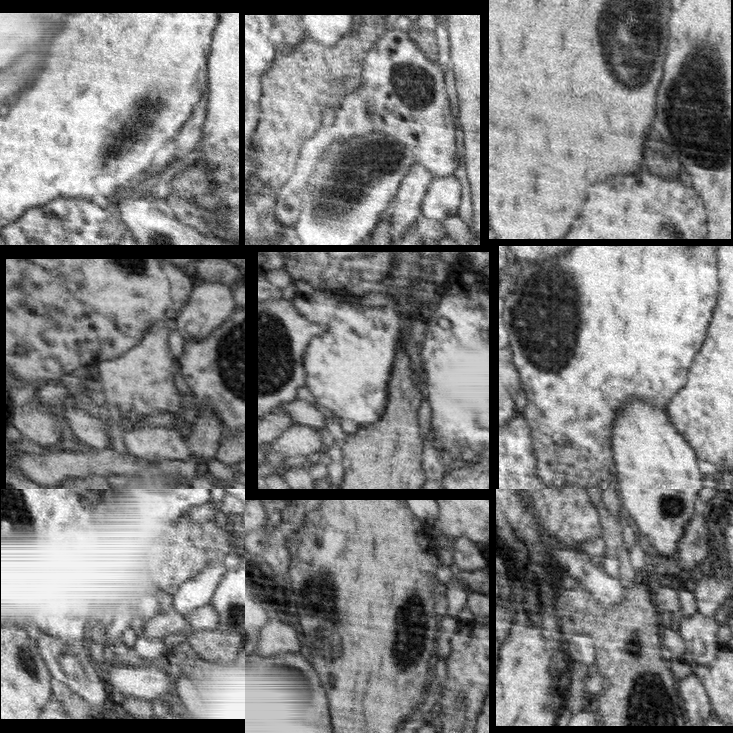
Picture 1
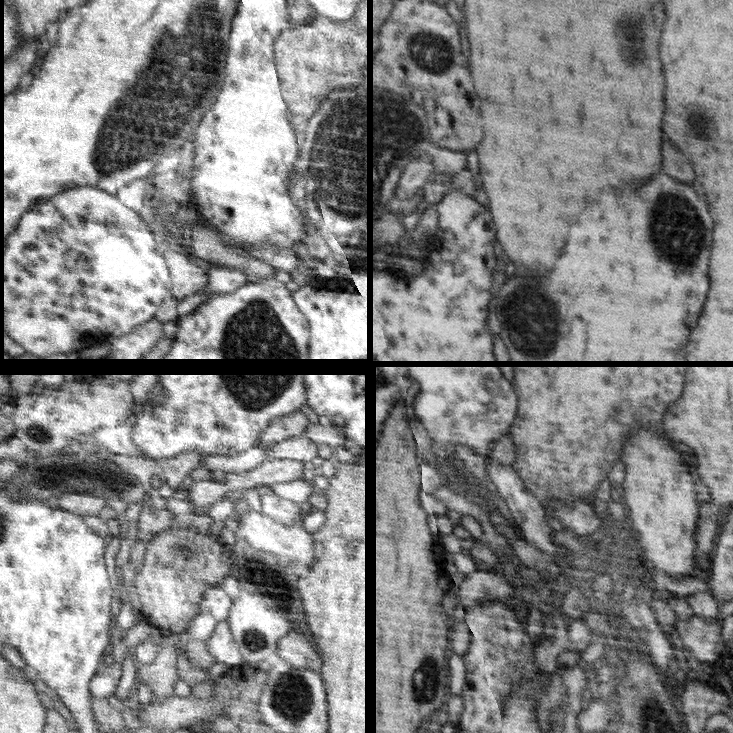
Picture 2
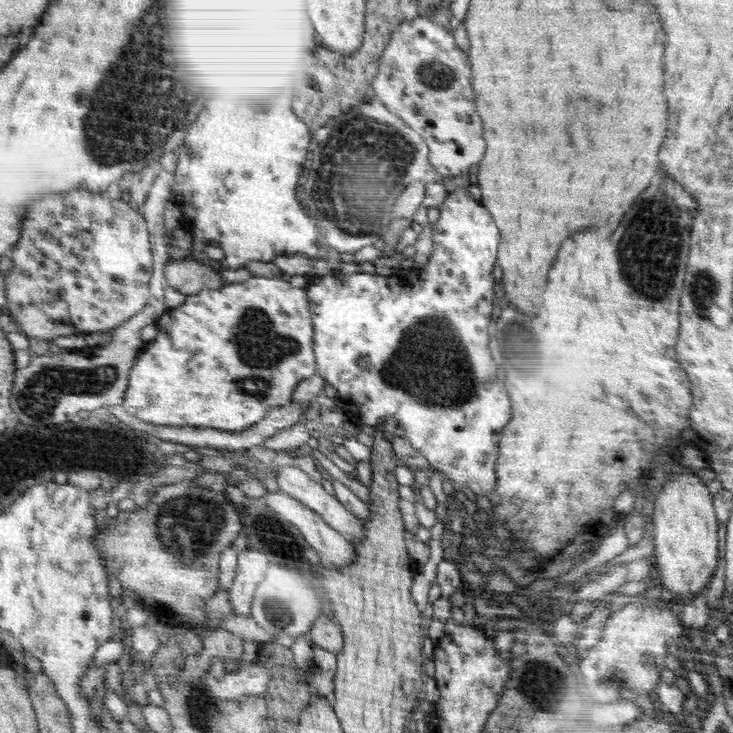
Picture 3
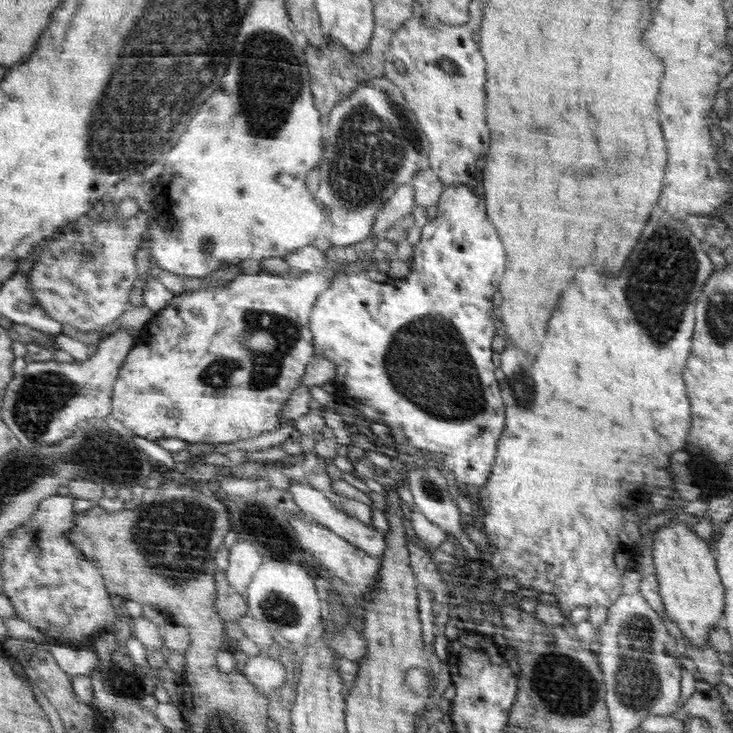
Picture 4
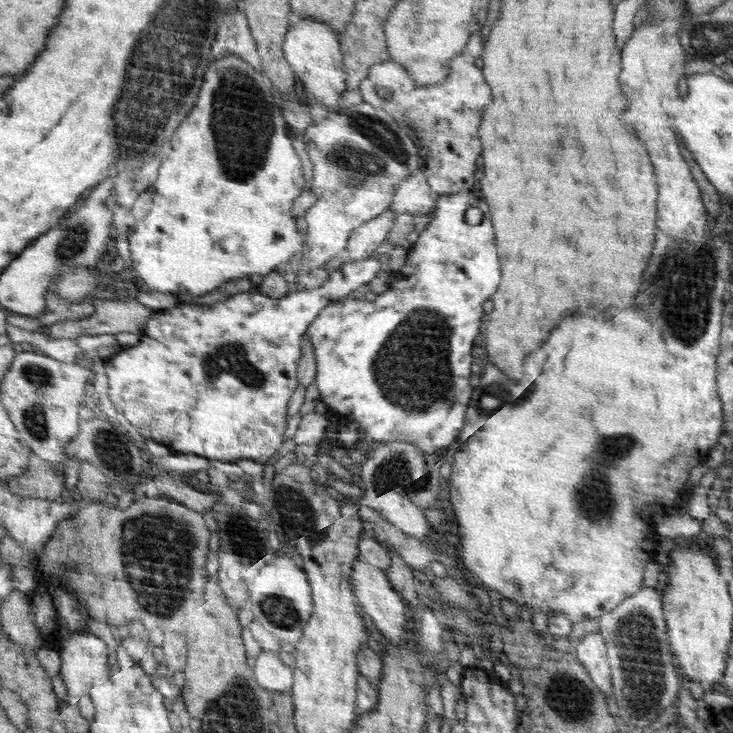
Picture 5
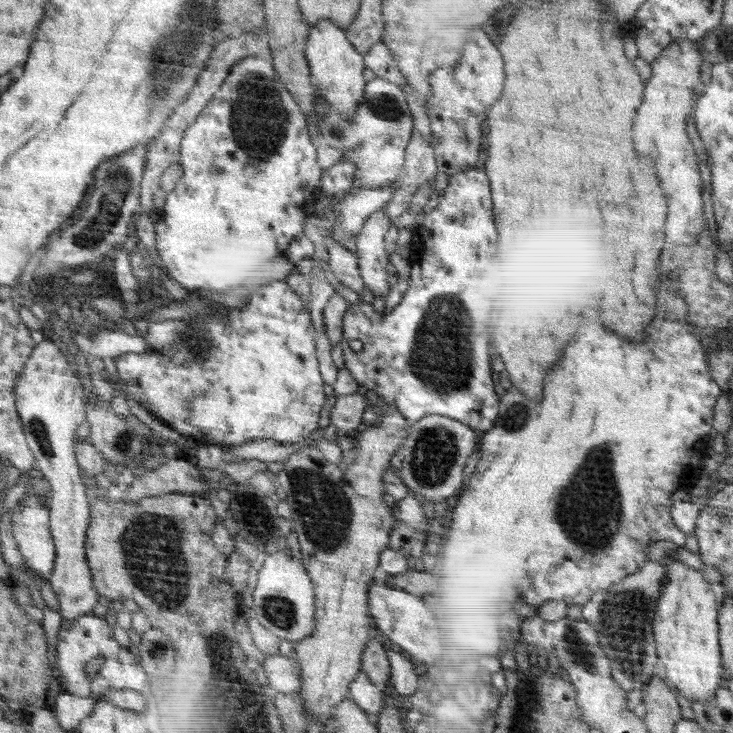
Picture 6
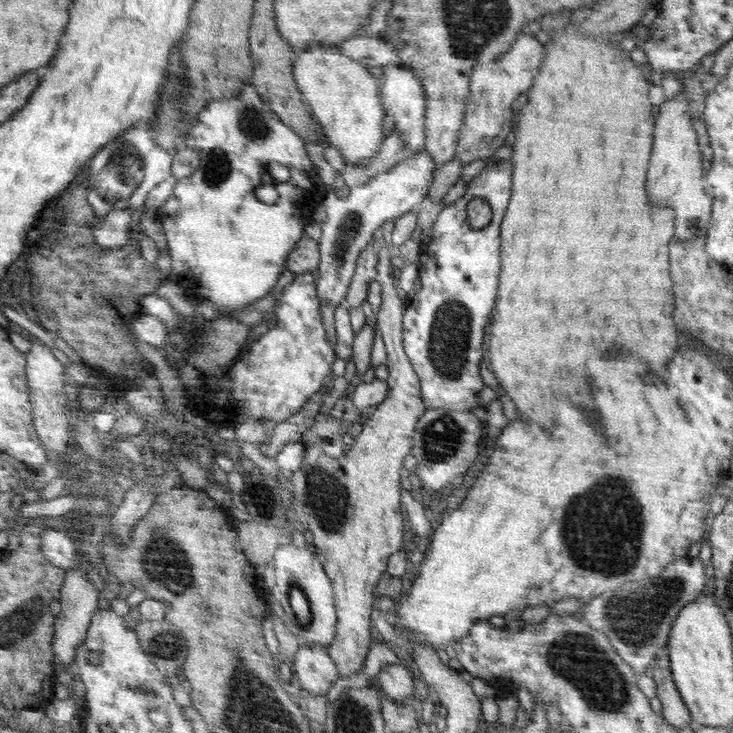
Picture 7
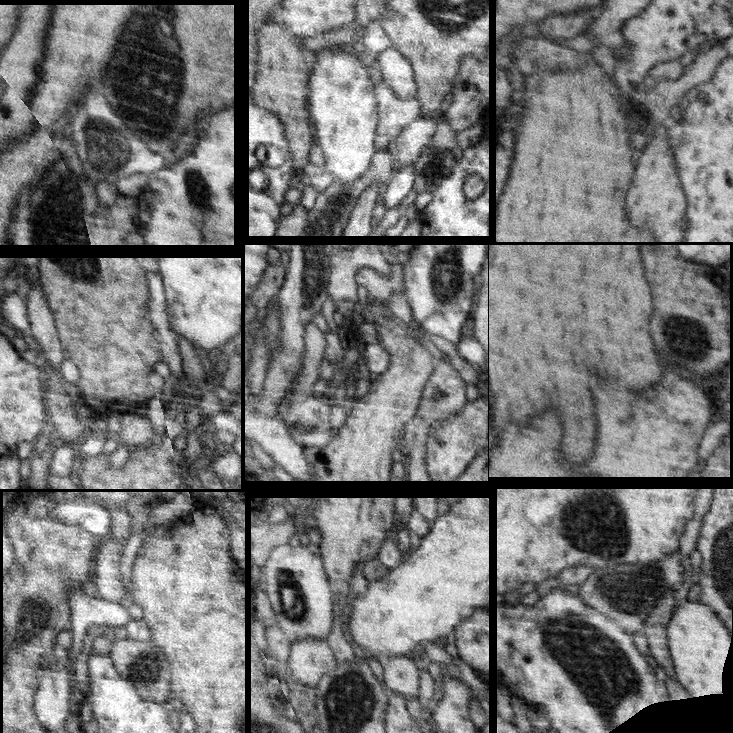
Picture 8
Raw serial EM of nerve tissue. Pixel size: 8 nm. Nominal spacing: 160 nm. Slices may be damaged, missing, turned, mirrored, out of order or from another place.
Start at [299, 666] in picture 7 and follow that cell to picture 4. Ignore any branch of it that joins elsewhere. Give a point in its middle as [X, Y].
[265, 673]

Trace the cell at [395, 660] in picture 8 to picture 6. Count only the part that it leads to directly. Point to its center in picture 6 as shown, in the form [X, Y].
[376, 667]

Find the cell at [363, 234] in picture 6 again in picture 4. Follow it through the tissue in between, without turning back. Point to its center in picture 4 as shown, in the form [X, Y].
[403, 204]

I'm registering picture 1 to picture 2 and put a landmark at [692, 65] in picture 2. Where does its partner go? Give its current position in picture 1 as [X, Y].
[687, 75]

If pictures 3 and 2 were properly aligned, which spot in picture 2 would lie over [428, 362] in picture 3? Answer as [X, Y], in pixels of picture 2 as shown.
[429, 349]

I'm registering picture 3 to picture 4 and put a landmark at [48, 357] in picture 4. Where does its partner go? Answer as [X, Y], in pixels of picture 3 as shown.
[56, 344]

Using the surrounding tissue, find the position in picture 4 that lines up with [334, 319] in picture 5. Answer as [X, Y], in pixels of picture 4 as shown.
[348, 307]

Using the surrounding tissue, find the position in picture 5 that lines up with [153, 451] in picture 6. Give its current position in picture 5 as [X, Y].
[146, 457]

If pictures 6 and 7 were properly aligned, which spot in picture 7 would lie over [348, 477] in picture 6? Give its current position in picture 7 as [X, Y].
[351, 470]

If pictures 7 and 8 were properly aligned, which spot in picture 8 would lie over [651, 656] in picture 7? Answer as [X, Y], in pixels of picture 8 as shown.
[649, 635]

